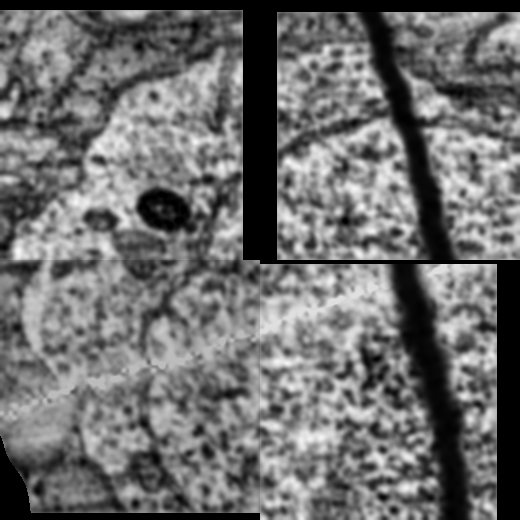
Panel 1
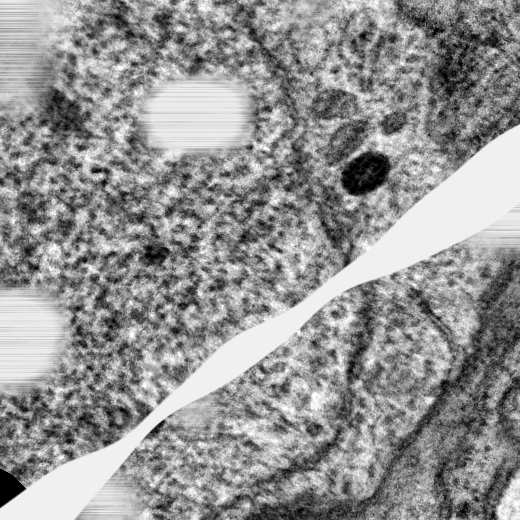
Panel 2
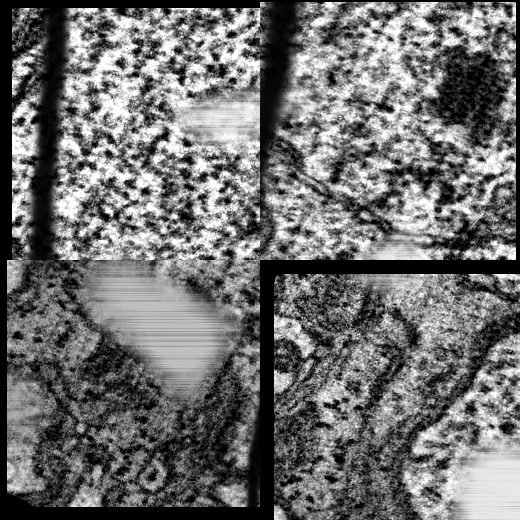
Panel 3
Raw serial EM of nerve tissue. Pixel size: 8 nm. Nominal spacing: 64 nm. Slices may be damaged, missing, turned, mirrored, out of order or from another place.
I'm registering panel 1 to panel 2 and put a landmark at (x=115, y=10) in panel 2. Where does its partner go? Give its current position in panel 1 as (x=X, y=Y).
(x=241, y=483)

